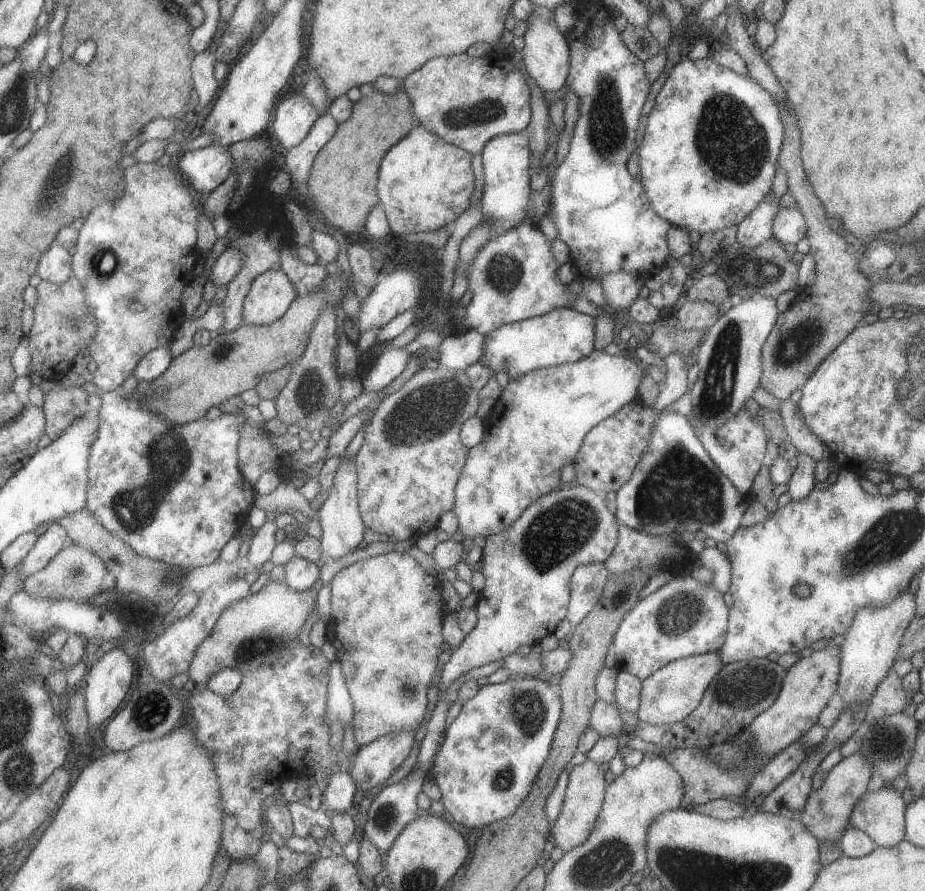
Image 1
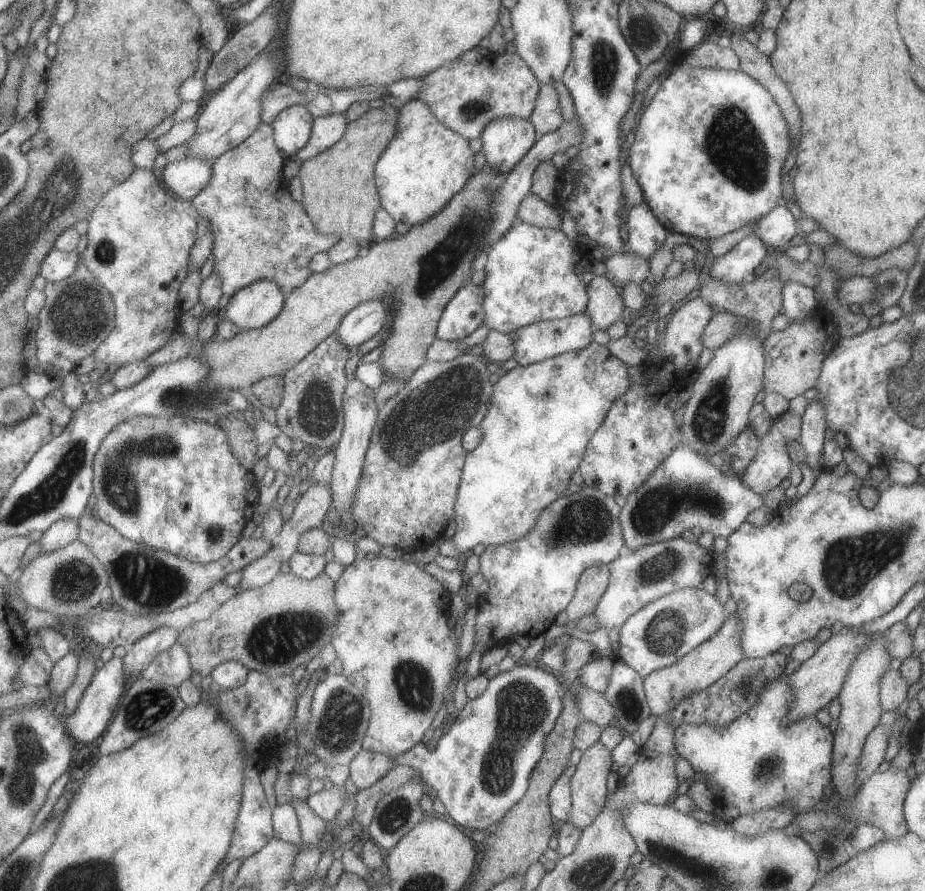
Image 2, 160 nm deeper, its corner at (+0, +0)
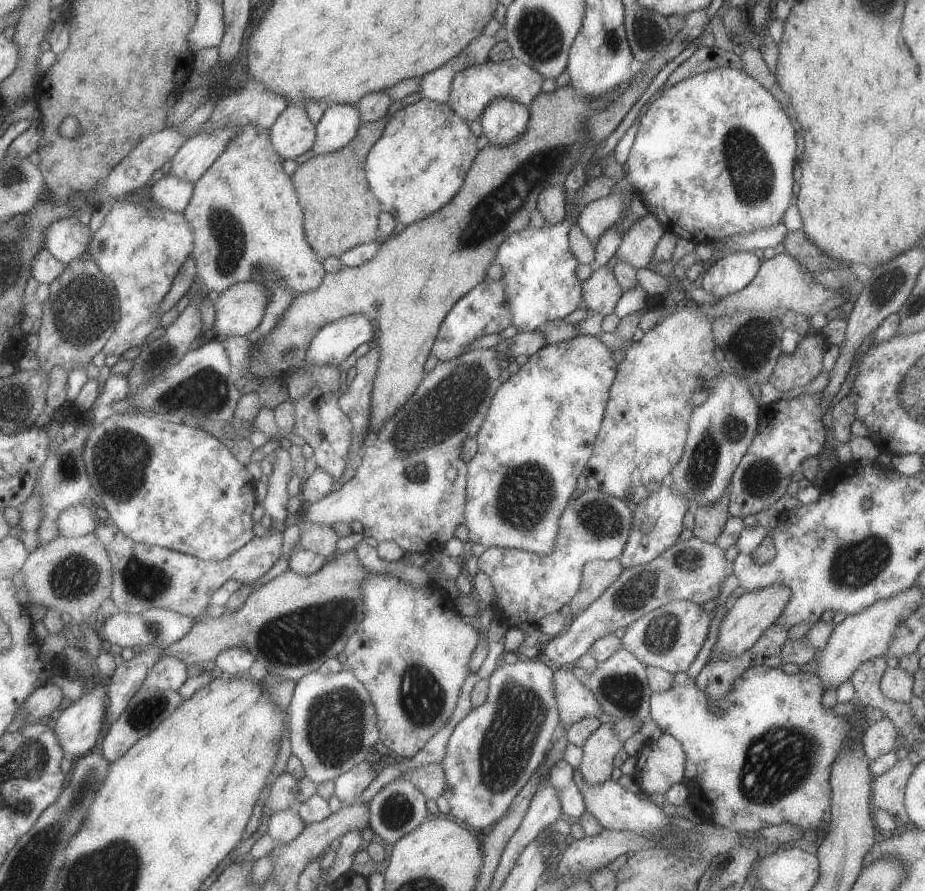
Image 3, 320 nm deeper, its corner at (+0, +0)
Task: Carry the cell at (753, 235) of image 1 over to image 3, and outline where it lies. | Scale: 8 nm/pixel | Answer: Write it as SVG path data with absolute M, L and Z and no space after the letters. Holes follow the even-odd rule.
M755 251L718 255L706 270L701 287L718 298L724 298L746 288L758 274L761 264Z

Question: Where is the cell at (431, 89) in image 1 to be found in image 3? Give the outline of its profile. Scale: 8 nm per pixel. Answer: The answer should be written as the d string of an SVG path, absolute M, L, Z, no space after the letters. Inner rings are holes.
M516 57L501 63L486 60L483 63L466 67L454 75L451 84L452 92L446 103L469 124L471 120L478 119L486 105L489 105L489 102L498 97L513 98L529 108L534 97L537 97L537 94L543 90L544 79L543 74L530 68Z

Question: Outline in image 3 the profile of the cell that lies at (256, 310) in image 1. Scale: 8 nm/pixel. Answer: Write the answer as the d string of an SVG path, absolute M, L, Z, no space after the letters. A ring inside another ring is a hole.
M254 281L234 283L223 290L214 303L213 336L244 337L252 332L264 318L268 297L267 289Z

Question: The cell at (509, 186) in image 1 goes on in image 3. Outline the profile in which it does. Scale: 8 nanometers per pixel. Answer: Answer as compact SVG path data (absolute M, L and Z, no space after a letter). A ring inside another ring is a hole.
M498 97L486 105L479 119L490 143L506 146L526 132L530 113L525 104L510 97Z

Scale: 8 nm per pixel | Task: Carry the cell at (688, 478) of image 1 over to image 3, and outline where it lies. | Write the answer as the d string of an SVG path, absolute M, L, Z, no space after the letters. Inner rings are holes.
M662 486L658 492L650 495L645 501L639 502L633 512L633 525L630 529L628 542L618 560L623 569L644 565L657 559L660 554L674 546L685 528L682 520L690 510L687 498L674 493L669 486Z

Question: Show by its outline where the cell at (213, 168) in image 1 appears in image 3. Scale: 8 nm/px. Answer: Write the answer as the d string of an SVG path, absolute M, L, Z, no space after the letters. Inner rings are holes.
M172 174L156 181L150 188L154 204L175 213L182 213L193 196L193 184Z

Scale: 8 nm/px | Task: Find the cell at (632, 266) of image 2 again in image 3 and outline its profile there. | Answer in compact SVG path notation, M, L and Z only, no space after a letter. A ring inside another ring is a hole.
M652 213L636 219L625 230L616 257L628 261L636 270L643 269L652 262L655 246L664 232L664 225Z

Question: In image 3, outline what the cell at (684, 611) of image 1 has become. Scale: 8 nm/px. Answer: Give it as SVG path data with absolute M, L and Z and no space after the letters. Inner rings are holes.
M672 601L641 616L626 628L623 646L644 666L660 667L675 675L687 671L696 660L708 629L712 615L701 605L690 601Z

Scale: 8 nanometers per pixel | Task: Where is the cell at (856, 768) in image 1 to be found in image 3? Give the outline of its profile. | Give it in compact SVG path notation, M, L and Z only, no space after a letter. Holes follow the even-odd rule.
M886 716L871 723L861 738L869 762L895 749L899 736L896 725Z

